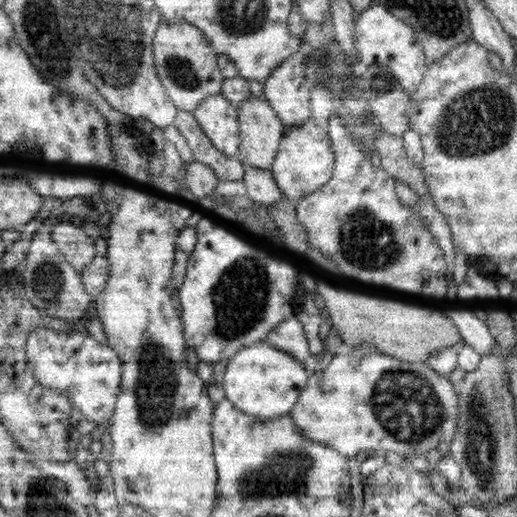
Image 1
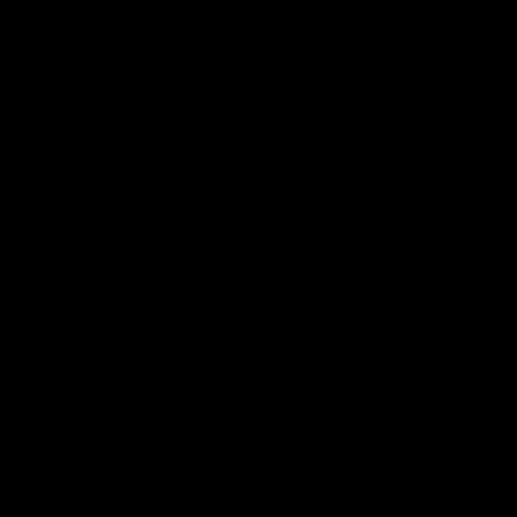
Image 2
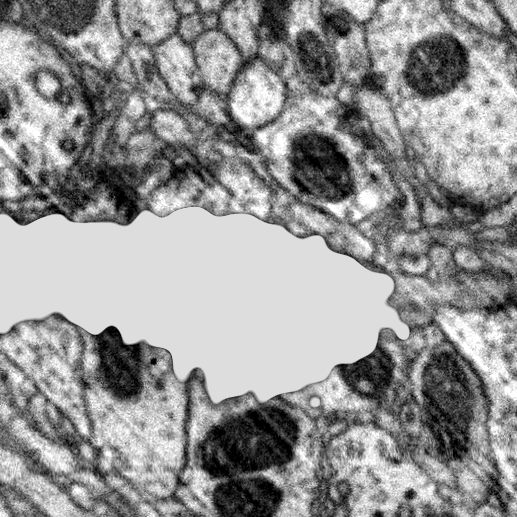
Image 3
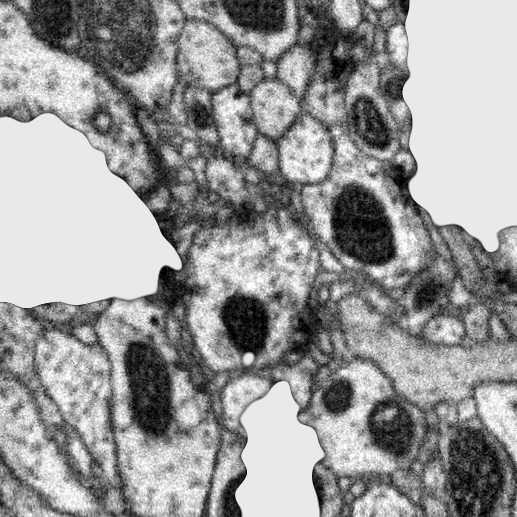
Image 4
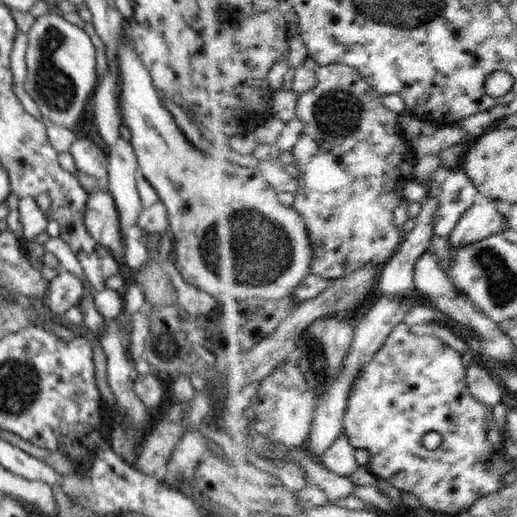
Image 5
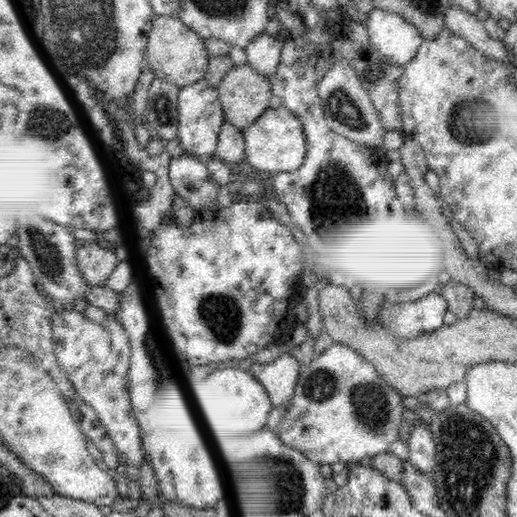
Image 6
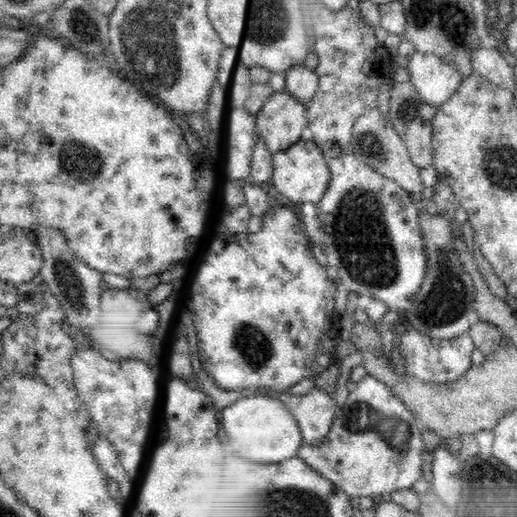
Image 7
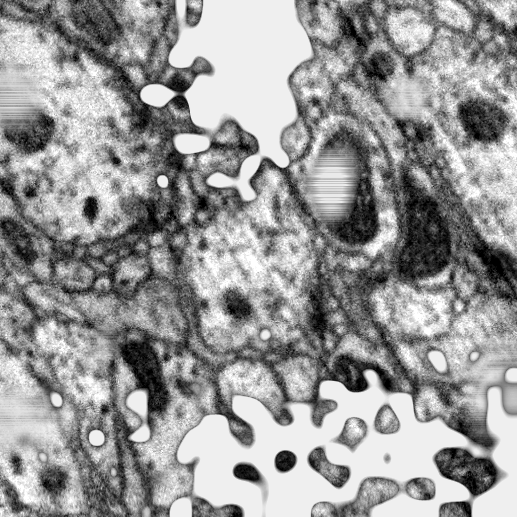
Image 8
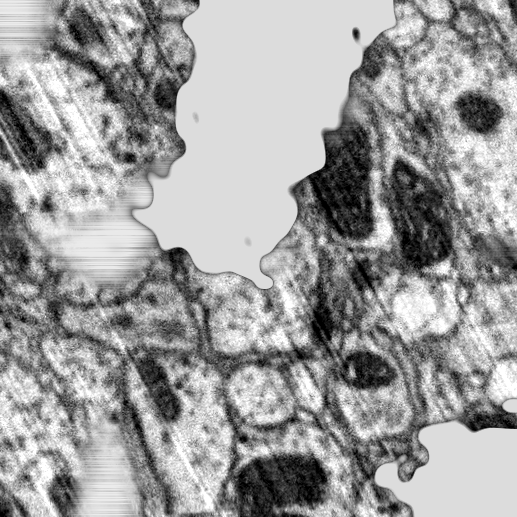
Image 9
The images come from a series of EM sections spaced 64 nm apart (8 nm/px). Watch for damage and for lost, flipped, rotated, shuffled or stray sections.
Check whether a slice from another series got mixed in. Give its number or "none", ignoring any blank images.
5

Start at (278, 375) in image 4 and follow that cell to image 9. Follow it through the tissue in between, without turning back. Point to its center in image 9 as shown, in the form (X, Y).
(308, 379)

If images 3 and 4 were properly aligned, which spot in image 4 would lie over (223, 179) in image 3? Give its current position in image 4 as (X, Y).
(270, 233)

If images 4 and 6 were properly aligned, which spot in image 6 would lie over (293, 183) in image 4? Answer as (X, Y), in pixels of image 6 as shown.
(267, 175)

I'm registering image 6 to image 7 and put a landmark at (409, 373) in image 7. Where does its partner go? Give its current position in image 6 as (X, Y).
(377, 335)

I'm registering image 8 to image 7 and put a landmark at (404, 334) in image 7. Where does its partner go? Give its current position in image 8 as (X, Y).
(386, 289)

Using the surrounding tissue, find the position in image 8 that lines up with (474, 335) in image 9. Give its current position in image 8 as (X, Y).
(467, 343)

